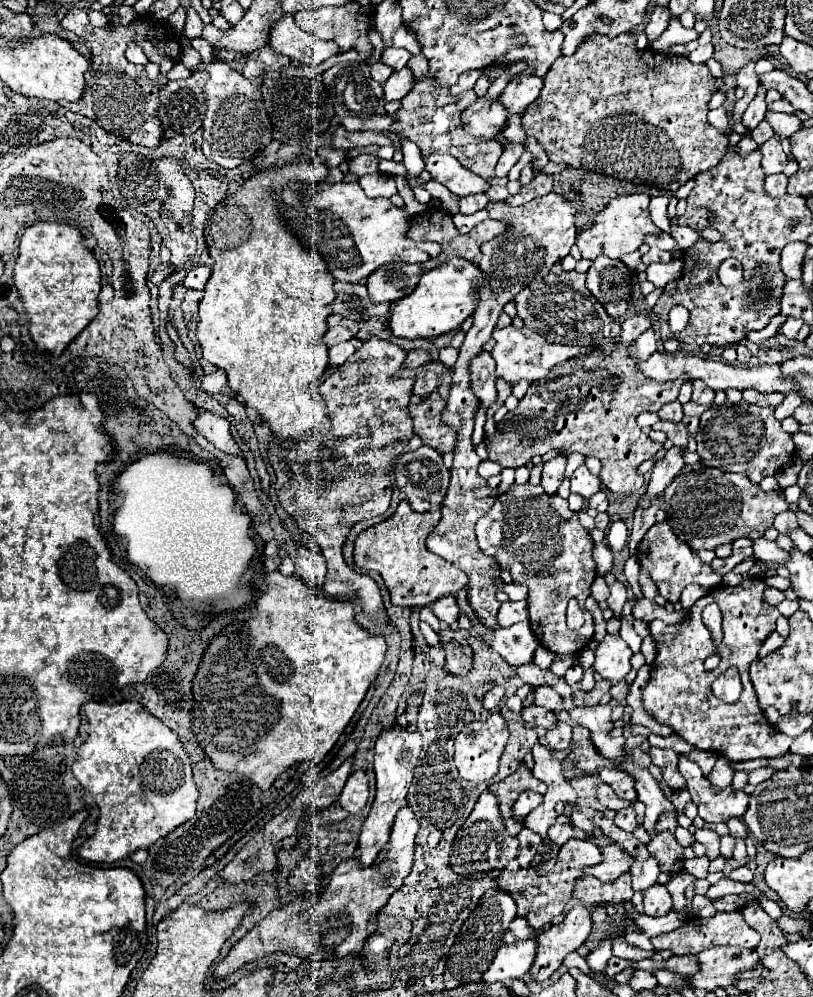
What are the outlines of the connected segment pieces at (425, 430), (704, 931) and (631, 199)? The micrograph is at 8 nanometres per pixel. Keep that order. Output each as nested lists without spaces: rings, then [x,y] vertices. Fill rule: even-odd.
[[[425,401],[425,403],[411,403],[409,413],[413,417],[415,433],[421,437],[423,445],[433,447],[437,453],[445,453],[453,449],[455,431],[441,423],[441,411],[445,401]]]
[[[723,911],[723,913],[715,913],[713,917],[709,919],[703,919],[703,917],[691,917],[687,919],[679,929],[671,931],[671,933],[661,933],[657,937],[651,939],[653,947],[657,951],[661,949],[669,949],[673,951],[675,955],[697,955],[701,951],[715,947],[715,945],[733,945],[742,948],[755,949],[760,942],[760,935],[751,929],[745,921],[743,921],[743,915],[739,911]]]
[[[633,193],[633,195],[619,195],[611,199],[595,217],[595,223],[591,229],[581,231],[577,235],[577,247],[585,259],[595,259],[601,253],[619,259],[625,253],[637,251],[645,243],[645,235],[657,235],[661,233],[659,227],[653,225],[649,217],[649,195],[647,193]]]

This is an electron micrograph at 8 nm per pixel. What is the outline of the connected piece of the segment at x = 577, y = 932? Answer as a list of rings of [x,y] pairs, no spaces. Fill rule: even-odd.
[[[575,905],[561,923],[545,929],[537,937],[537,957],[531,967],[535,981],[545,981],[561,965],[565,955],[577,951],[591,935],[589,909]]]

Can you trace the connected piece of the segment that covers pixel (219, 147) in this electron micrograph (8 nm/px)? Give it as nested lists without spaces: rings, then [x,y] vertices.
[[[213,61],[199,63],[193,71],[205,71],[209,81],[205,83],[205,103],[207,113],[203,117],[203,153],[209,161],[219,167],[233,169],[245,161],[255,159],[273,139],[271,121],[261,101],[261,83],[263,79],[243,79],[229,63]]]

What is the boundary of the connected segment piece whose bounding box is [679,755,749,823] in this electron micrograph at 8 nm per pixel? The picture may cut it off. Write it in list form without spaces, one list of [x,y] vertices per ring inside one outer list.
[[[679,757],[679,773],[685,779],[685,787],[691,793],[691,801],[699,809],[699,817],[707,823],[721,823],[729,817],[741,817],[747,811],[749,795],[743,789],[715,789],[711,781],[699,771],[697,763],[687,757]]]

